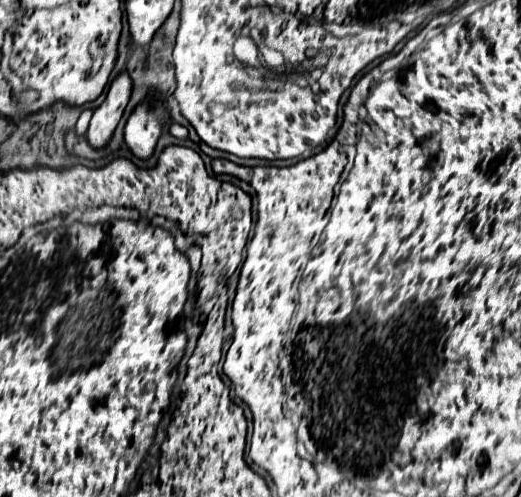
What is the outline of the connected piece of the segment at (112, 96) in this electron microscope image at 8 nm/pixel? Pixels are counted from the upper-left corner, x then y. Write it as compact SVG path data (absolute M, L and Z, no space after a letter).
M122 70L112 80L104 102L94 110L94 116L90 120L88 142L94 148L100 148L110 140L114 128L118 126L118 122L124 114L124 108L130 102L130 96L132 96L132 78L130 78L128 70Z

